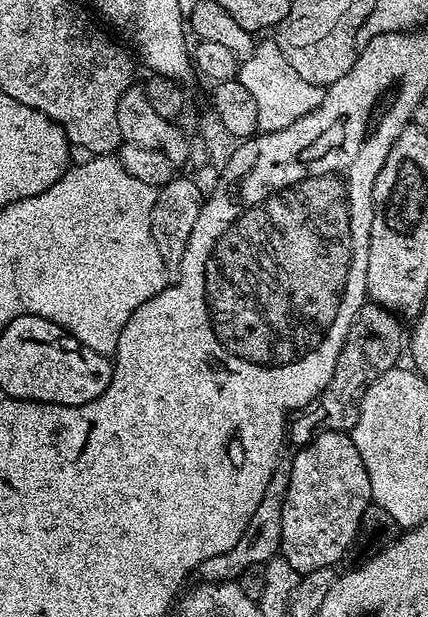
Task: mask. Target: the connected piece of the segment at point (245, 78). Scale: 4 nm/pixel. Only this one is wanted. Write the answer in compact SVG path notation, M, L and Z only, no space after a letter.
M269 39L256 46L253 54L240 62L236 80L247 87L255 95L255 107L259 107L258 130L263 133L274 133L291 123L298 121L303 115L315 111L323 99L325 89L311 83L287 63L283 51L279 51L276 40Z

